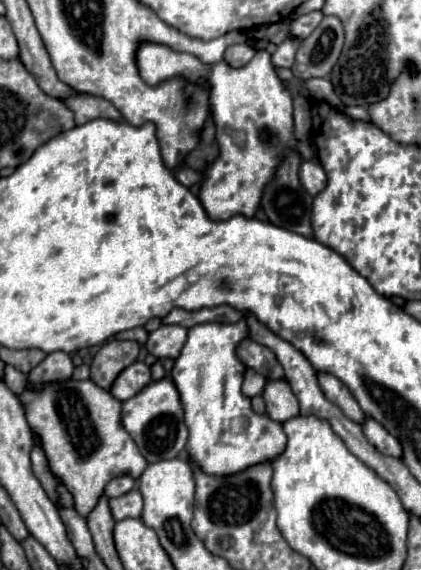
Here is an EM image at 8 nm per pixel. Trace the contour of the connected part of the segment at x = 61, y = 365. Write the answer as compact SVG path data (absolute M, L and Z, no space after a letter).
M56 351L56 353L48 353L46 359L28 373L28 379L36 389L40 389L42 383L70 379L72 377L72 369L74 369L74 365L72 365L68 353Z

